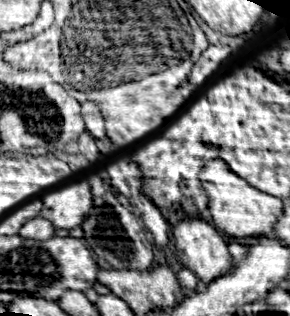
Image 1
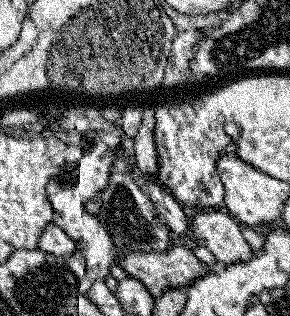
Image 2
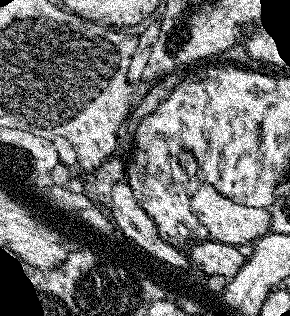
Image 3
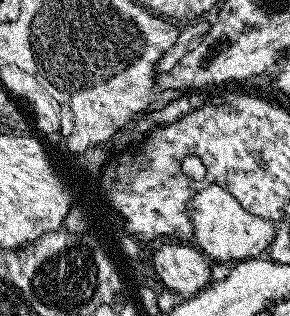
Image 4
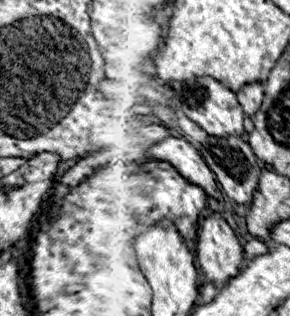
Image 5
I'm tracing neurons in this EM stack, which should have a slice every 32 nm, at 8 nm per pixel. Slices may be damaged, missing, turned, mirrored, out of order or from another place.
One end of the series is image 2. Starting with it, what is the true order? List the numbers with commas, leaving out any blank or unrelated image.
2, 1, 3, 4, 5

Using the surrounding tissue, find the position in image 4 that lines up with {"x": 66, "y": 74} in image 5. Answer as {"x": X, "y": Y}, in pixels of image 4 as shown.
{"x": 67, "y": 68}

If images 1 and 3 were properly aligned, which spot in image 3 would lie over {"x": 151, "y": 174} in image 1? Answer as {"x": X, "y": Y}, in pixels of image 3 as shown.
{"x": 157, "y": 219}

